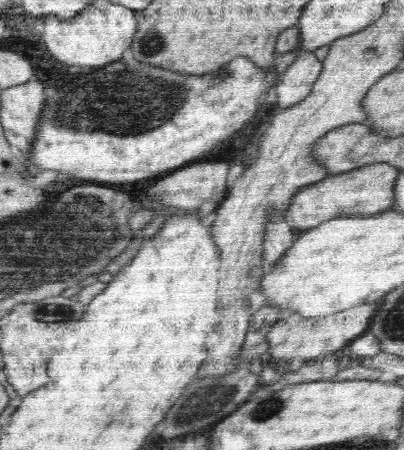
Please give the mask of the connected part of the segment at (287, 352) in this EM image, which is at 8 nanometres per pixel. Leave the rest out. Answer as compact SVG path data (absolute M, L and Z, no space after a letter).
M379 302L375 304L355 305L353 308L345 309L344 312L336 312L321 318L305 318L297 313L287 313L286 316L269 327L266 334L268 351L272 359L307 359L314 360L331 352L341 350L354 338L360 337L368 331L371 317L378 309Z

